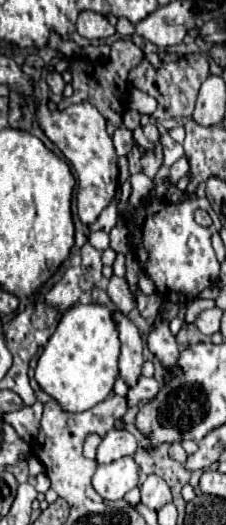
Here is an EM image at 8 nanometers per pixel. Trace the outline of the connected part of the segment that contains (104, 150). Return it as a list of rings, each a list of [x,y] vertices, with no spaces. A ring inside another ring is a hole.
[[[40,79],[39,88],[43,100],[41,108],[37,110],[39,124],[43,132],[47,134],[47,138],[63,152],[63,156],[67,158],[67,162],[73,166],[77,174],[79,218],[85,226],[89,226],[91,222],[97,220],[101,210],[105,210],[117,194],[117,154],[107,134],[107,122],[91,102],[71,104],[63,112],[59,110],[49,112],[47,110],[49,87],[45,80]]]

